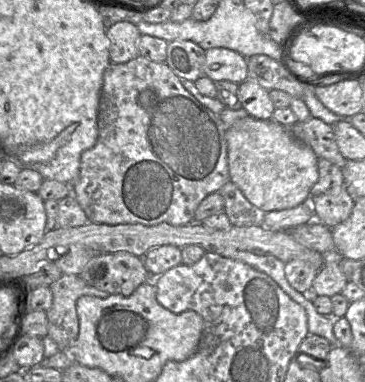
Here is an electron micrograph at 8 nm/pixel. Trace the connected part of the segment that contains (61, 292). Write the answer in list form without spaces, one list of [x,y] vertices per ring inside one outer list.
[[[63,274],[50,285],[53,303],[46,311],[48,319],[47,336],[58,346],[59,351],[68,351],[79,334],[77,300],[85,295],[105,299],[110,296],[86,283],[79,275]]]

